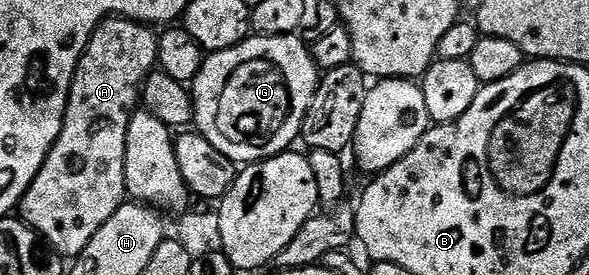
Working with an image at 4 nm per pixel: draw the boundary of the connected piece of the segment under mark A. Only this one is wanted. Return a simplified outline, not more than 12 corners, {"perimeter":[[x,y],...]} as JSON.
{"perimeter":[[159,34],[86,44],[21,220],[76,259],[127,200],[126,136]]}

